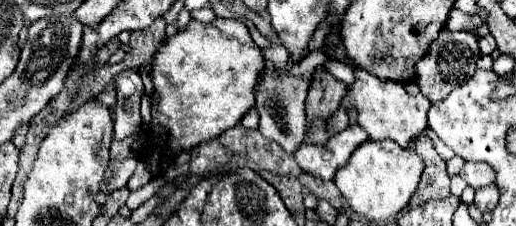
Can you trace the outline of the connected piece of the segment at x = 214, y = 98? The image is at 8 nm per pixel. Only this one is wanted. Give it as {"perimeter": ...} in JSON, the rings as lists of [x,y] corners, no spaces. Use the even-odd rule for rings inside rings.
{"perimeter":[[[216,17],[212,23],[206,25],[192,19],[184,31],[178,31],[174,37],[168,37],[162,43],[162,47],[156,51],[150,73],[156,89],[150,129],[156,125],[164,127],[170,135],[168,149],[172,149],[174,153],[216,139],[226,129],[238,125],[240,119],[254,107],[254,91],[258,91],[258,83],[264,69],[266,69],[266,59],[262,55],[262,49],[254,43],[250,31],[242,21]]]}

